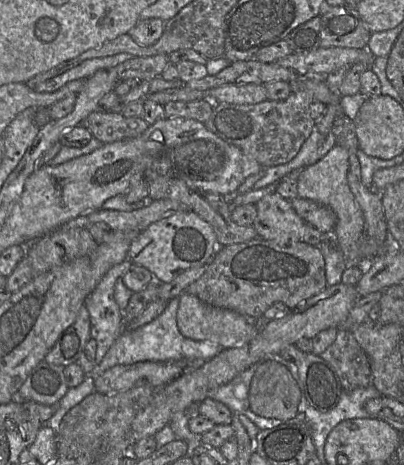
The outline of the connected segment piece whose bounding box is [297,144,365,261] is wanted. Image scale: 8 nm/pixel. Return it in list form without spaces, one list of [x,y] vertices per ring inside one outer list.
[[[336,144],[323,158],[304,167],[298,175],[298,196],[332,209],[337,216],[334,239],[346,261],[358,258],[357,241],[365,231],[363,212],[348,184],[349,154]]]

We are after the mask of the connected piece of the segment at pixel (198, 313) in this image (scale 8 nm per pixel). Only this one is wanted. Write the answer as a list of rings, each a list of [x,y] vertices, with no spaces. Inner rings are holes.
[[[185,291],[179,296],[176,317],[178,329],[183,336],[196,341],[214,342],[224,349],[241,347],[254,339],[260,331],[240,313],[209,305]]]

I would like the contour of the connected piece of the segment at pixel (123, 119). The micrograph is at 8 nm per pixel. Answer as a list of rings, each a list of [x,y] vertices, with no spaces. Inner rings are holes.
[[[100,109],[90,113],[82,125],[103,144],[136,138],[149,127],[141,117],[127,117],[121,112]]]

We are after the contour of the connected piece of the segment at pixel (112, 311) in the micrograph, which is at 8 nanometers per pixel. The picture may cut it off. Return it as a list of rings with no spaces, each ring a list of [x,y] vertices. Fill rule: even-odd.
[[[131,260],[113,266],[102,278],[94,291],[86,298],[91,322],[91,337],[97,341],[96,364],[98,365],[112,344],[126,330],[121,309],[115,300],[115,284],[128,270]]]

